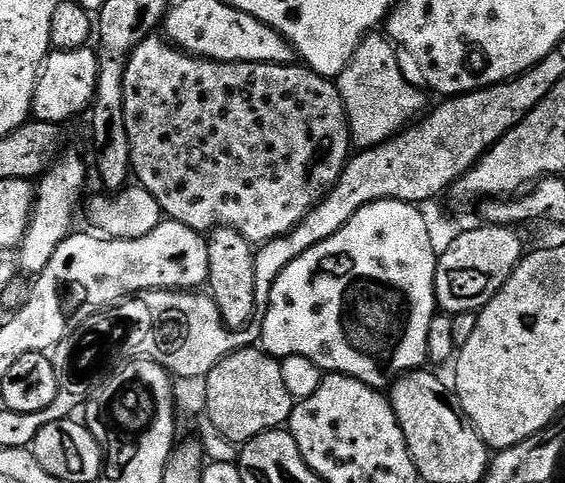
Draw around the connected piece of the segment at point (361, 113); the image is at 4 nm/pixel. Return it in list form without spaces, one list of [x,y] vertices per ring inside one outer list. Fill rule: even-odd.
[[[370,35],[361,42],[355,55],[351,55],[347,67],[335,81],[343,99],[345,118],[349,121],[351,141],[358,150],[371,149],[396,137],[425,105],[426,94],[405,78],[405,73],[401,70],[402,58],[393,42],[388,36],[377,36]]]

